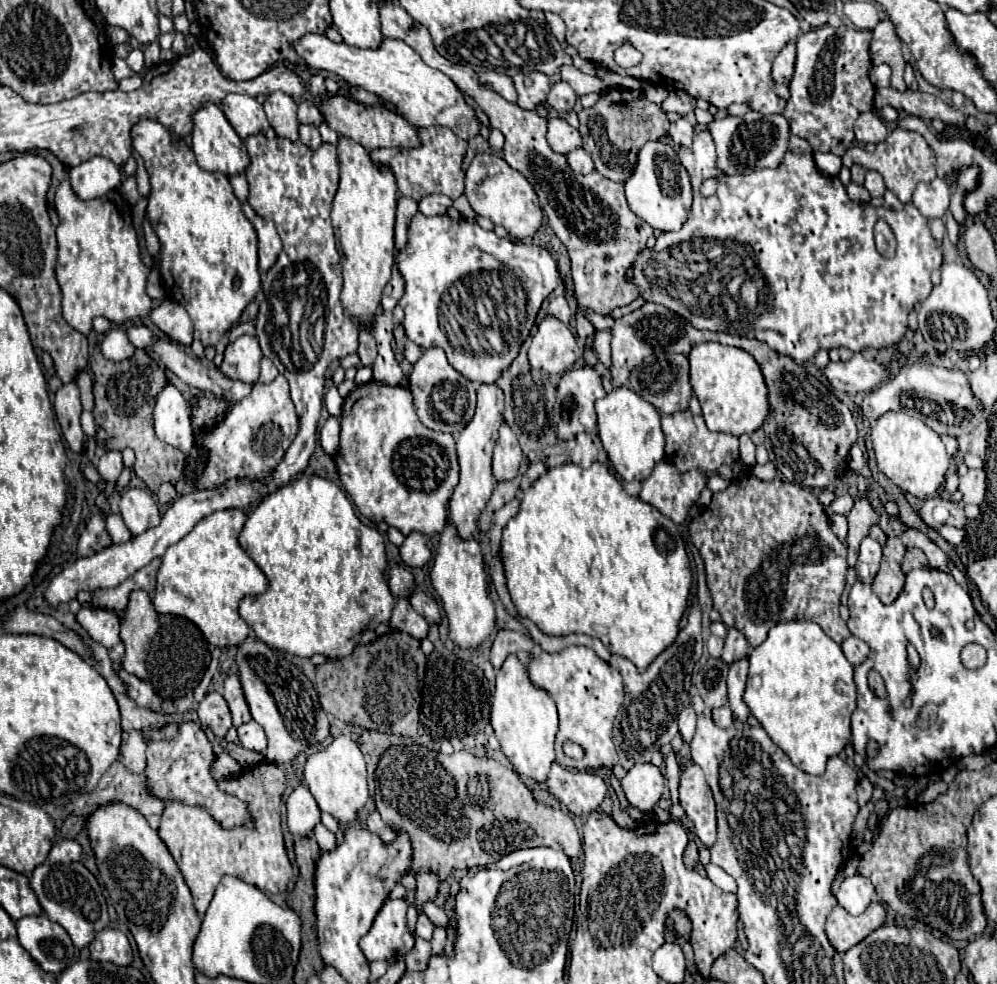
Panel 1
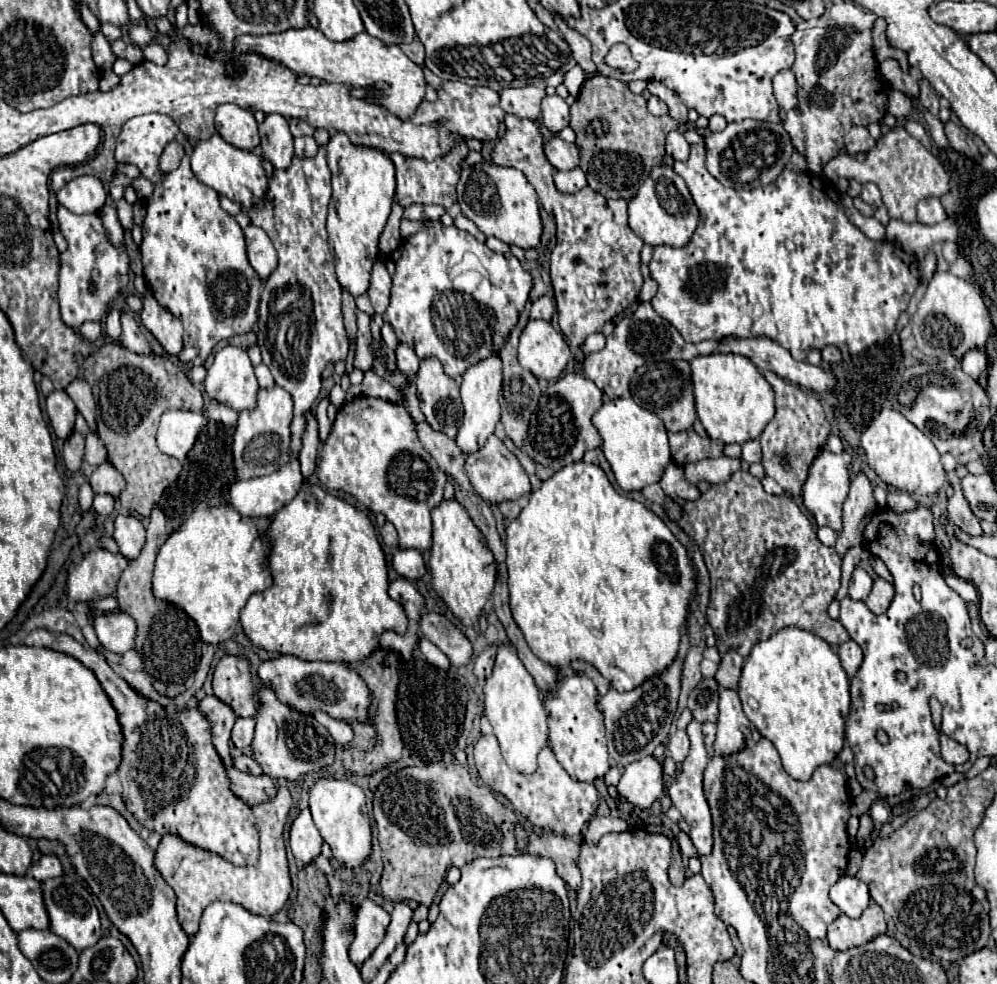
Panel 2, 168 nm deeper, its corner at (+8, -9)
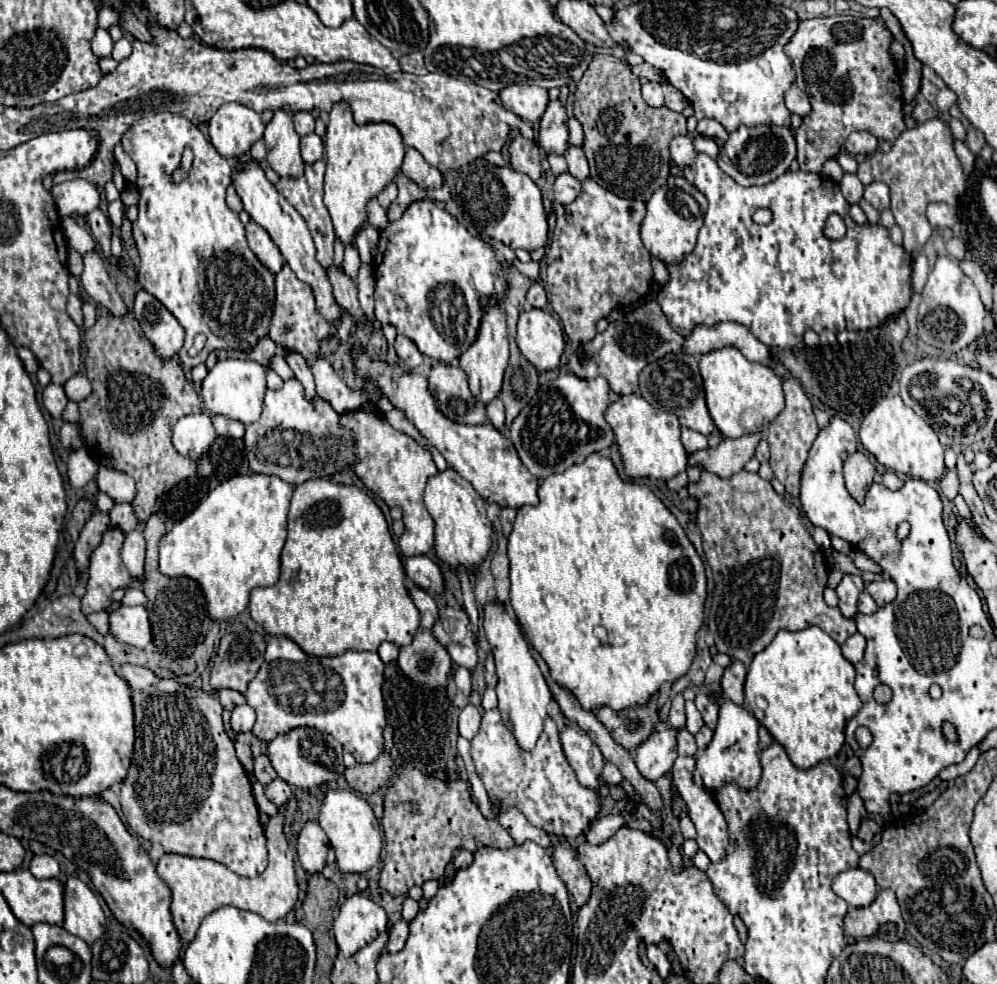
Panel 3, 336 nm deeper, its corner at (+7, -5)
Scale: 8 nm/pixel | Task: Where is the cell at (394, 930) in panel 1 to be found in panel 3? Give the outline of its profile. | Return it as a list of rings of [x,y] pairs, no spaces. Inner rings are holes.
[[[356,893],[340,905],[340,913],[334,919],[334,935],[340,953],[346,957],[354,955],[368,943],[372,943],[378,933],[386,931],[386,911],[374,903],[368,895]]]

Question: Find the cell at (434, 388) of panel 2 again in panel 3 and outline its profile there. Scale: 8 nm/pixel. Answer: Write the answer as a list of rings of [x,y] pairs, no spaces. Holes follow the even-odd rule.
[[[436,363],[428,377],[430,391],[436,397],[438,409],[448,419],[466,425],[486,423],[486,405],[468,389],[468,377],[460,367]]]

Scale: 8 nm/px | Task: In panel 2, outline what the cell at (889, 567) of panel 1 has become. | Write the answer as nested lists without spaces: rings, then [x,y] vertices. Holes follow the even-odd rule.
[[[877,579],[873,583],[873,591],[869,593],[869,597],[865,599],[865,605],[875,613],[875,615],[881,615],[889,609],[891,601],[895,597],[895,589],[891,583],[887,583],[885,579]]]

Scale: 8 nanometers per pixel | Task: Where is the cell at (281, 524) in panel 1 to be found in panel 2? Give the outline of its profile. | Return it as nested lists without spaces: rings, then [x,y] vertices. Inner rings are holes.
[[[301,487],[301,491],[295,495],[295,499],[291,503],[287,503],[283,509],[279,509],[273,517],[271,517],[271,523],[265,531],[265,537],[269,541],[269,555],[267,555],[267,571],[271,573],[273,577],[273,585],[259,593],[259,595],[253,595],[247,605],[243,607],[241,611],[241,625],[243,625],[243,631],[245,635],[251,639],[253,645],[269,651],[269,653],[279,653],[279,655],[293,655],[297,659],[305,659],[305,661],[339,661],[339,663],[353,663],[357,659],[365,659],[365,655],[371,655],[377,647],[379,647],[379,635],[387,629],[393,629],[397,633],[405,633],[405,627],[407,627],[407,619],[405,619],[405,613],[403,613],[403,607],[399,603],[395,603],[393,599],[389,599],[387,595],[387,563],[385,563],[385,555],[381,551],[381,545],[377,541],[377,535],[375,535],[375,529],[373,525],[369,523],[369,519],[357,511],[355,507],[351,507],[349,503],[341,501],[341,499],[333,499],[331,495],[323,495],[323,497],[317,497],[315,493],[311,493],[309,487]]]

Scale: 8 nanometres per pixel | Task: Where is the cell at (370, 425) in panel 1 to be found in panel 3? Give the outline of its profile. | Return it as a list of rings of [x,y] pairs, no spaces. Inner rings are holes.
[[[348,411],[342,415],[342,425],[348,427],[356,437],[354,445],[358,461],[354,463],[354,471],[358,473],[358,477],[384,503],[388,503],[390,507],[400,507],[404,511],[406,529],[398,539],[404,559],[414,555],[426,555],[434,547],[434,519],[422,503],[422,493],[426,487],[426,479],[438,473],[430,451],[418,445],[410,435],[396,431],[380,417],[378,411]]]

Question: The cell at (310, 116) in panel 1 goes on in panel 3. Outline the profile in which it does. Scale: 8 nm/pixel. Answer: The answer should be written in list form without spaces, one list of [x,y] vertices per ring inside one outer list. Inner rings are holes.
[[[298,111],[292,115],[292,119],[294,119],[294,127],[296,127],[298,135],[314,133],[314,117],[308,111]]]

